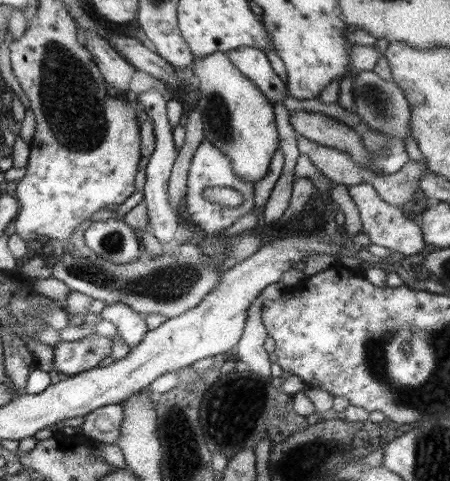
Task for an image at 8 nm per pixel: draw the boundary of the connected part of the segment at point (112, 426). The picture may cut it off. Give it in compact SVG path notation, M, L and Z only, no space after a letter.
M121 404L98 407L83 417L80 438L87 437L107 445L115 444L120 434L121 420L123 420Z

